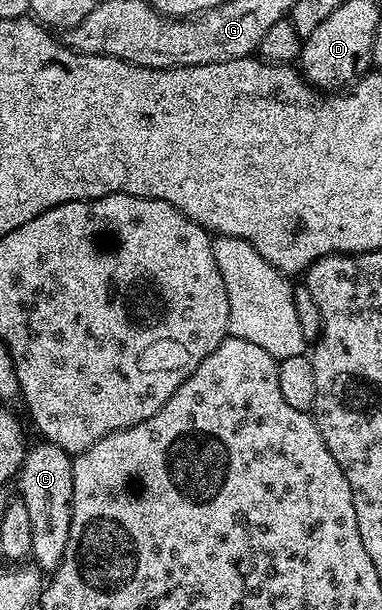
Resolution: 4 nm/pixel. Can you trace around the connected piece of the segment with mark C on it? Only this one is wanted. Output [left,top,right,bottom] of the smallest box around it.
[17,443,73,574]

